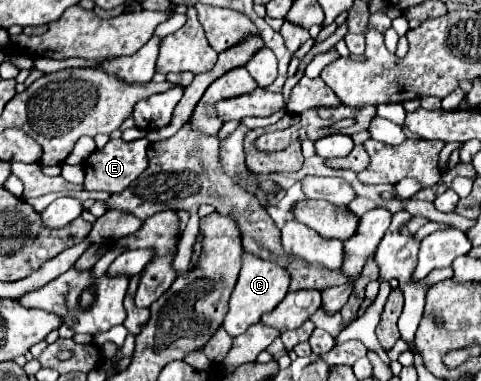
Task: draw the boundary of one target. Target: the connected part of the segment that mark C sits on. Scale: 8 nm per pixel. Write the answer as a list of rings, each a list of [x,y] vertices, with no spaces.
[[[245,252],[243,254],[243,268],[239,272],[237,286],[231,294],[229,312],[225,316],[223,328],[233,338],[243,334],[251,324],[257,324],[265,312],[273,310],[285,298],[287,290],[289,290],[289,272],[285,268],[281,268],[277,262],[267,262],[267,260],[261,260],[261,258]]]

